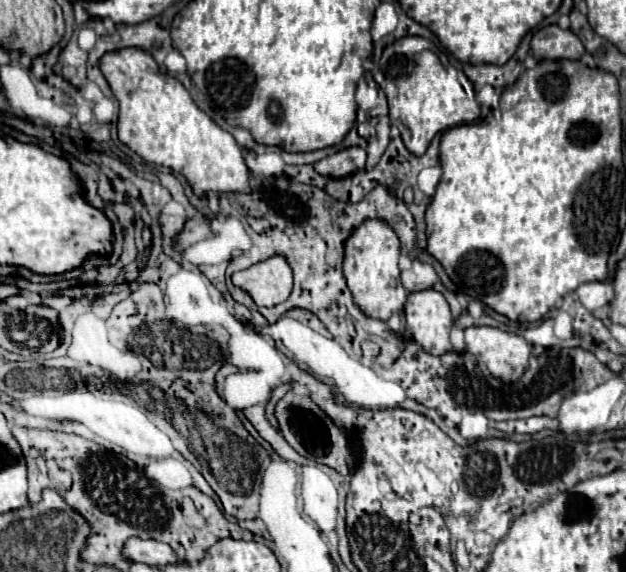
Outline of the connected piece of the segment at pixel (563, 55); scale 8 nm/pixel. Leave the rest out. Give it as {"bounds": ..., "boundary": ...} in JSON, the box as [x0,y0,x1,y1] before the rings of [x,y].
{"bounds":[531,25,585,61],"boundary":[[[549,25],[549,27],[539,29],[533,35],[531,51],[533,51],[535,59],[545,59],[545,61],[571,59],[571,61],[577,61],[585,53],[585,47],[573,31],[561,29],[557,25]]]}

